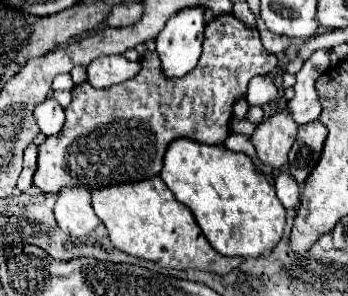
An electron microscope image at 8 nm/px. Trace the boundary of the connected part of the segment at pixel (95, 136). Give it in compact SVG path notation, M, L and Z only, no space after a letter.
M217 16L205 28L203 54L199 64L185 76L167 80L161 74L159 58L155 52L147 52L141 60L141 72L121 84L109 88L95 88L83 82L71 90L73 100L65 108L65 126L59 134L47 136L47 140L37 148L37 170L33 176L33 186L43 194L57 196L63 186L83 186L87 190L97 190L113 184L131 184L151 176L157 176L163 168L163 156L167 146L177 138L189 138L201 144L219 146L229 136L229 120L233 116L233 102L245 96L247 84L253 76L269 74L277 66L277 58L269 54L257 30L243 26L235 16Z

